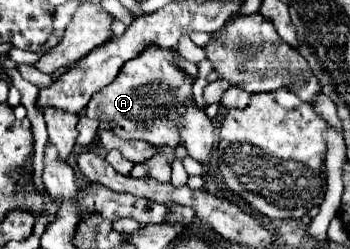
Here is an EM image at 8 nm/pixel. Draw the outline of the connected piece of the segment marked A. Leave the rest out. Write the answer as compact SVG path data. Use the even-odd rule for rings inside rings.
M153 45L137 59L127 61L117 79L91 97L85 109L87 117L109 123L111 131L121 139L143 139L157 147L175 147L179 143L179 129L171 119L183 109L181 103L193 95L193 81L175 65L173 53L173 49Z

